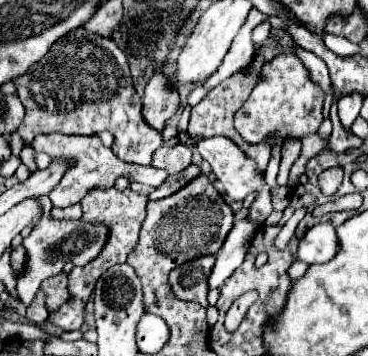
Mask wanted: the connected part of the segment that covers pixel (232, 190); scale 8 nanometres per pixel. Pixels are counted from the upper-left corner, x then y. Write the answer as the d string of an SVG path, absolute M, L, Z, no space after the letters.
M215 136L215 138L203 138L197 142L197 150L201 152L201 156L211 164L213 168L213 174L217 176L217 180L223 184L225 188L225 194L231 198L231 200L243 200L247 194L251 194L253 190L259 193L259 200L254 200L248 218L251 218L253 222L263 224L269 214L273 211L270 188L264 180L262 172L257 170L255 162L245 158L245 154L225 136Z

